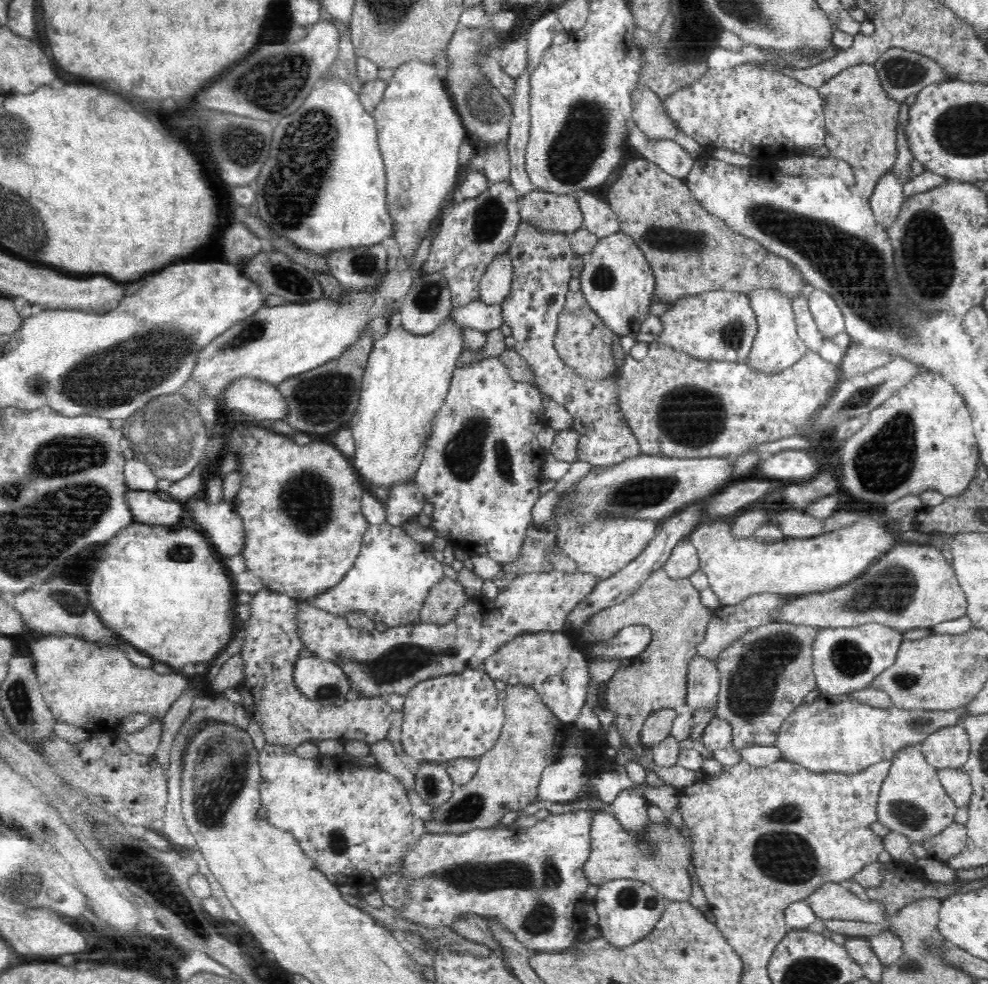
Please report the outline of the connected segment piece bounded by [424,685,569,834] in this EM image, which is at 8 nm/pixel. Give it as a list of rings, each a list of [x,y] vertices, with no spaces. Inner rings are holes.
[[[507,685],[506,696],[502,701],[505,705],[505,723],[499,739],[494,746],[477,757],[478,770],[474,778],[464,785],[455,786],[452,798],[440,806],[432,807],[432,818],[424,820],[424,832],[430,834],[462,834],[474,829],[494,827],[502,817],[514,810],[522,810],[528,804],[538,800],[538,785],[542,771],[553,765],[559,758],[563,747],[563,740],[567,735],[569,723],[563,723],[555,717],[543,702],[542,697],[533,688],[524,685]]]

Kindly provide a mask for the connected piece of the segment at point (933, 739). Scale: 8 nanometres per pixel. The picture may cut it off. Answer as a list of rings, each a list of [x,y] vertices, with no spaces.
[[[961,723],[936,730],[920,746],[929,765],[937,770],[962,768],[970,752],[969,737]]]

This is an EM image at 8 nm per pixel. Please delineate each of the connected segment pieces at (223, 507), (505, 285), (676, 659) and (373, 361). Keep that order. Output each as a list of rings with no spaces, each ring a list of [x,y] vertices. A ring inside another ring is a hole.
[[[202,498],[190,500],[187,506],[190,506],[196,522],[218,552],[226,554],[225,557],[242,554],[245,530],[240,515],[234,512],[232,502],[212,504]]]
[[[509,253],[494,258],[494,262],[486,268],[479,283],[479,301],[494,306],[502,304],[510,294],[513,279],[512,264]]]
[[[663,569],[656,570],[638,592],[622,602],[603,608],[586,620],[578,630],[563,631],[570,636],[572,646],[579,651],[586,646],[609,642],[624,626],[644,625],[652,630],[652,640],[646,650],[631,659],[631,664],[622,668],[618,657],[590,658],[590,680],[606,682],[606,706],[615,714],[614,725],[622,742],[638,751],[650,762],[648,750],[641,743],[641,730],[650,714],[662,710],[686,709],[686,684],[689,662],[696,657],[697,647],[706,636],[706,626],[712,619],[714,608],[702,605],[700,593],[689,578],[673,579]]]
[[[448,316],[434,332],[426,336],[416,336],[395,324],[391,325],[382,338],[374,341],[361,380],[359,405],[348,425],[356,442],[352,464],[356,472],[362,476],[362,480],[368,482],[372,488],[378,486],[390,491],[391,486],[402,486],[414,480],[425,460],[425,447],[432,434],[432,422],[444,404],[453,372],[458,364],[456,360],[465,349],[461,333],[463,330],[464,328]]]

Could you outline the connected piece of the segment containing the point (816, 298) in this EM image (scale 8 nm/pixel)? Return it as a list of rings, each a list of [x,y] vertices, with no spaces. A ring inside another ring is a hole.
[[[814,288],[807,297],[810,312],[824,338],[833,338],[845,331],[844,317],[840,307],[826,291]]]

